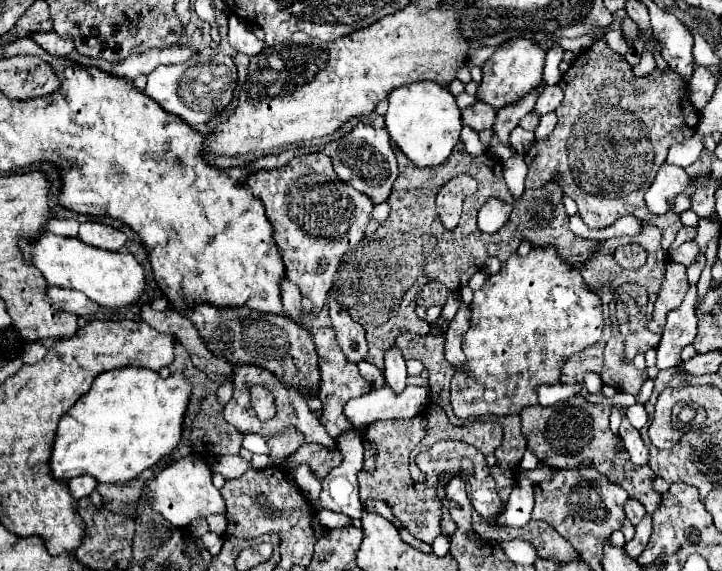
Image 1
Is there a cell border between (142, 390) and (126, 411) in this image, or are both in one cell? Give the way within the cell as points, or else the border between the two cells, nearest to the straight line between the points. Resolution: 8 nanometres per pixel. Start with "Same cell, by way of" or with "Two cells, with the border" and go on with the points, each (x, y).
Same cell, by way of (135, 401)

